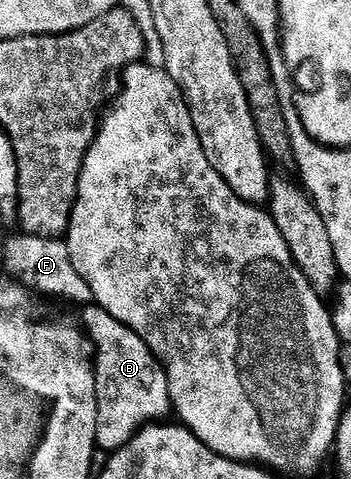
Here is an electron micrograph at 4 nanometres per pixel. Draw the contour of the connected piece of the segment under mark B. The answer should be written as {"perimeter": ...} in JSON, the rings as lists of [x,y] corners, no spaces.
{"perimeter":[[[98,306],[84,307],[82,327],[85,329],[87,338],[93,349],[95,361],[95,381],[97,382],[97,438],[96,449],[100,453],[110,454],[121,450],[135,437],[135,433],[141,428],[147,427],[164,419],[166,412],[172,411],[171,395],[169,394],[169,382],[165,370],[160,366],[159,360],[145,346],[143,339],[129,326],[117,322],[110,312]]]}

